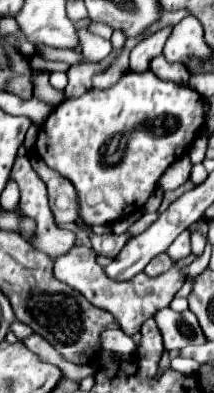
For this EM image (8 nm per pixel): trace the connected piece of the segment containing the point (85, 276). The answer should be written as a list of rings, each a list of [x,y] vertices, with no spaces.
[[[75,245],[75,249],[71,249],[67,255],[57,257],[53,271],[59,281],[77,289],[95,307],[109,311],[117,319],[117,323],[121,325],[123,333],[127,333],[127,335],[139,333],[145,319],[153,317],[161,307],[167,307],[171,303],[171,299],[175,297],[175,293],[183,285],[183,273],[177,267],[173,267],[167,273],[161,273],[157,277],[149,277],[145,273],[139,273],[131,281],[111,281],[111,277],[107,277],[103,267],[97,263],[97,253],[89,247],[83,247],[83,245]]]

